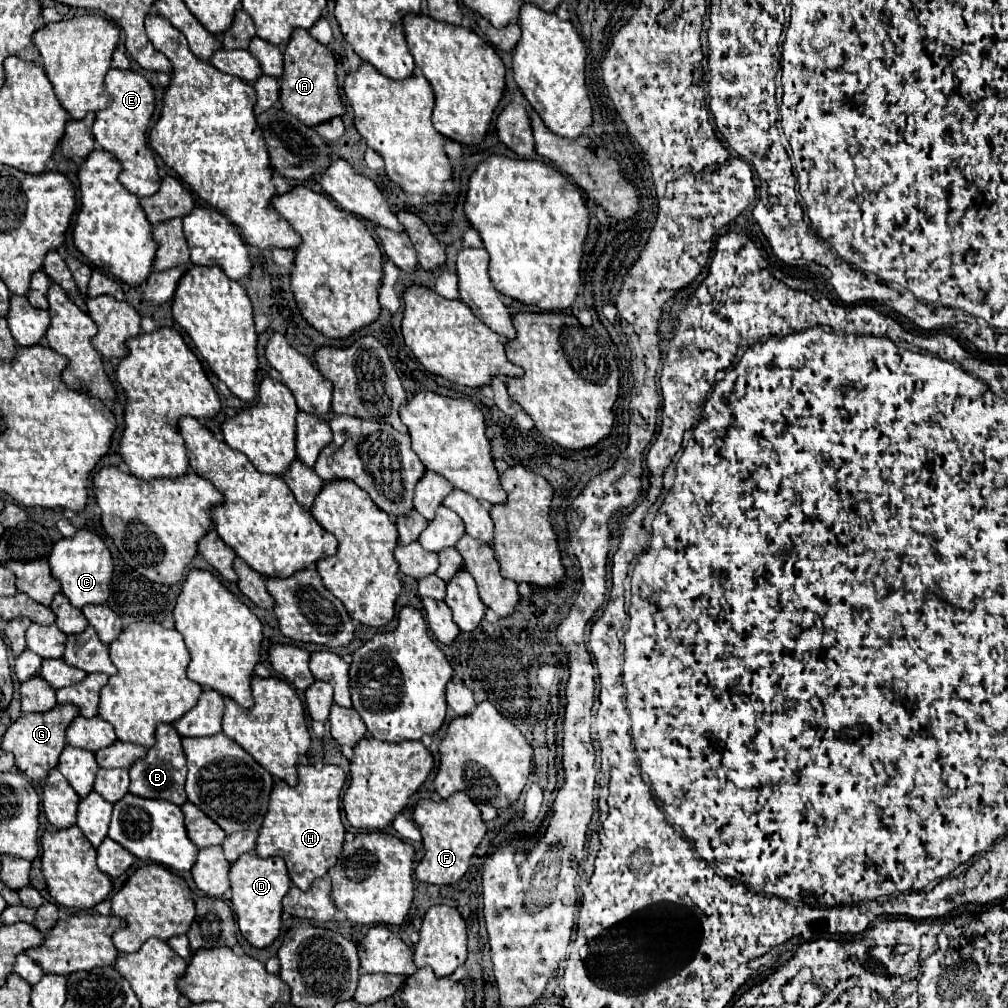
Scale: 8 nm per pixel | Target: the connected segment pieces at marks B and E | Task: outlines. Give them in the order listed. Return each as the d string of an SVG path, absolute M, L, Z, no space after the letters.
M161 724L157 726L157 732L155 732L155 746L147 750L145 758L139 758L137 762L133 762L133 768L129 768L129 776L131 776L129 792L141 798L161 798L181 806L183 802L187 802L187 796L183 790L185 774L187 774L187 768L185 768L185 754L181 748L181 736L171 724Z
M111 68L105 74L105 90L111 98L109 106L95 112L93 122L93 136L97 144L115 154L115 158L121 162L123 170L119 174L119 182L137 196L151 196L159 188L159 174L153 150L147 144L147 132L149 132L149 120L155 110L155 94L151 84L133 70L119 70Z

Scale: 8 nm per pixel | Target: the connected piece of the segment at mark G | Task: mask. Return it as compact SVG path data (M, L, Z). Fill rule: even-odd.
M57 704L53 710L39 714L21 714L3 734L3 742L1 742L1 750L11 752L15 756L15 766L19 768L19 772L23 772L29 780L43 780L47 776L47 772L51 768L57 766L59 754L65 746L65 728L69 726L69 722L79 714L77 706L73 704Z

